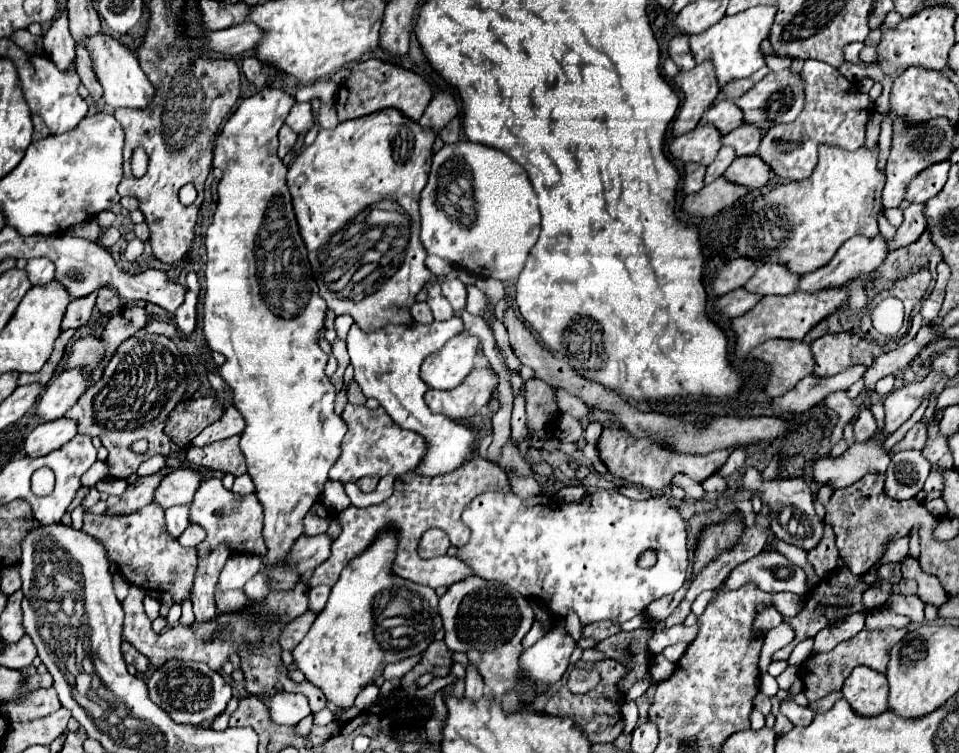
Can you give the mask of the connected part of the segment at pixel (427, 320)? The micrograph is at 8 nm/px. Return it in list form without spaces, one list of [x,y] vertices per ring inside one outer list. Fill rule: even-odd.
[[[415,302],[411,306],[411,314],[413,314],[413,320],[419,324],[431,324],[433,322],[433,314],[431,314],[431,308],[427,306],[427,302]]]

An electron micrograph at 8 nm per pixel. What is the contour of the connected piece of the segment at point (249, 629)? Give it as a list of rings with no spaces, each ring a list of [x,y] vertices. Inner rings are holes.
[[[299,580],[295,588],[291,590],[271,590],[263,600],[251,600],[243,610],[235,612],[223,612],[217,614],[211,620],[205,622],[193,622],[189,626],[177,624],[161,634],[153,632],[151,620],[147,618],[143,610],[143,598],[145,590],[139,586],[131,586],[127,598],[123,600],[125,610],[125,624],[123,624],[123,638],[129,640],[141,654],[145,654],[151,662],[151,668],[161,668],[167,660],[179,658],[179,660],[197,660],[205,662],[213,670],[221,670],[225,662],[229,662],[231,654],[241,652],[241,648],[247,648],[249,652],[257,652],[259,646],[269,646],[273,642],[279,642],[281,630],[301,614],[309,610],[309,588]]]

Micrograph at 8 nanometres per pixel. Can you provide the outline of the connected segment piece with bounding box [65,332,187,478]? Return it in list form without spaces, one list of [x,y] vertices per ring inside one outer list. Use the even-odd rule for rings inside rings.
[[[141,332],[117,348],[101,380],[91,386],[65,416],[79,422],[79,434],[101,438],[103,446],[109,450],[107,462],[113,478],[129,478],[151,456],[167,456],[171,452],[171,438],[165,434],[165,424],[173,408],[183,400],[185,390],[187,372],[175,342],[163,334]],[[141,438],[149,440],[149,450],[145,454],[135,454],[131,444]]]

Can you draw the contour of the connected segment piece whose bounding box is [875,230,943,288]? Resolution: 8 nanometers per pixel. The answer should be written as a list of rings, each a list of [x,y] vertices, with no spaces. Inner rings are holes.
[[[925,230],[913,244],[897,248],[887,256],[887,260],[877,268],[879,270],[879,282],[875,288],[889,288],[895,280],[919,270],[927,268],[931,274],[935,274],[935,266],[941,262],[941,252],[931,240],[931,232]]]

